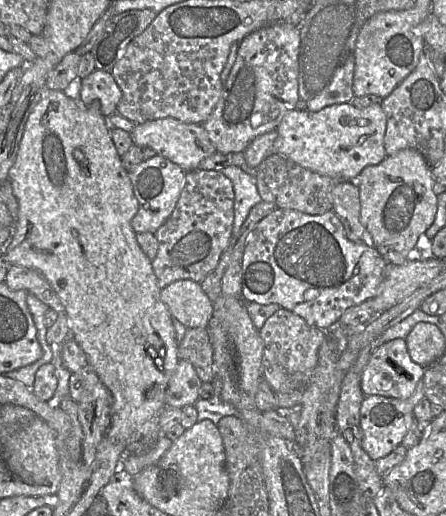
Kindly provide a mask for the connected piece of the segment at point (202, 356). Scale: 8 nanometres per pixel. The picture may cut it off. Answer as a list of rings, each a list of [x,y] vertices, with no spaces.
[[[186,328],[184,337],[178,342],[179,360],[187,360],[194,367],[202,382],[212,382],[214,379],[213,349],[207,328]]]

